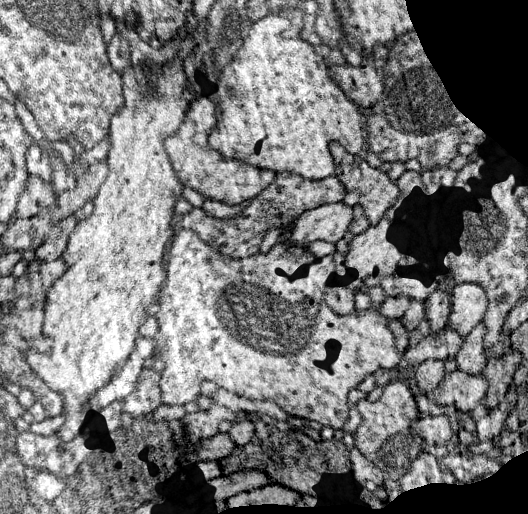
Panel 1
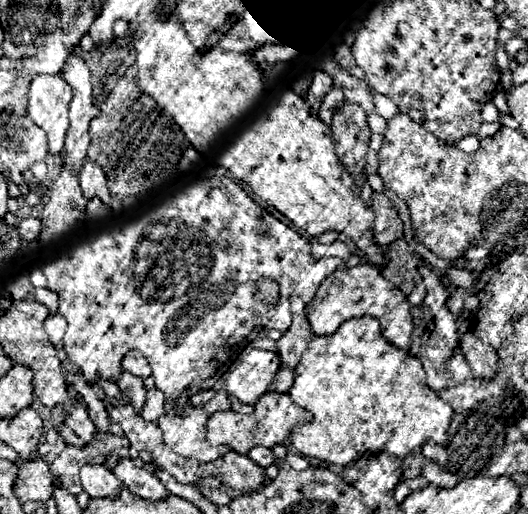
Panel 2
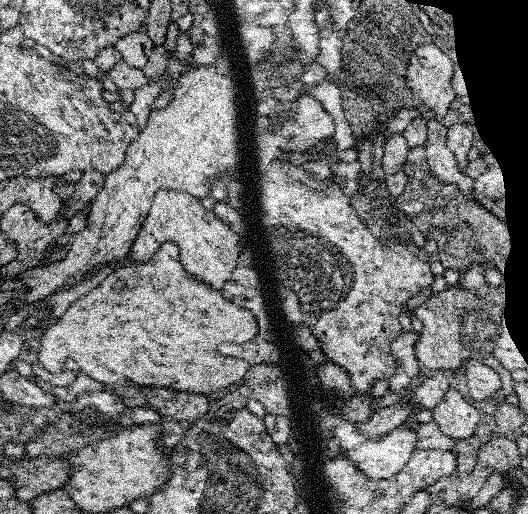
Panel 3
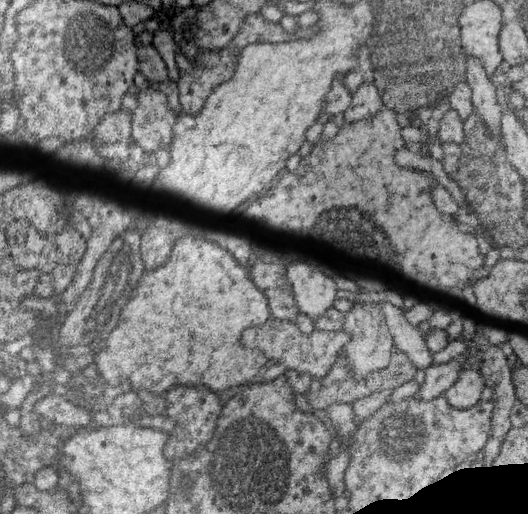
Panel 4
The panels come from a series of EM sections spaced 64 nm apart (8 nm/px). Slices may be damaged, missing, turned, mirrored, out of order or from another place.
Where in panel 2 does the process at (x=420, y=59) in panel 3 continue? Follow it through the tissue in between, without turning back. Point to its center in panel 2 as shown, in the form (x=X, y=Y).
(x=50, y=98)

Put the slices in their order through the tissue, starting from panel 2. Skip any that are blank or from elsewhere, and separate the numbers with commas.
2, 4, 1, 3

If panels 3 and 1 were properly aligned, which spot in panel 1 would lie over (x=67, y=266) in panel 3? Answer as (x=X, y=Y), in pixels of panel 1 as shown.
(x=190, y=37)

